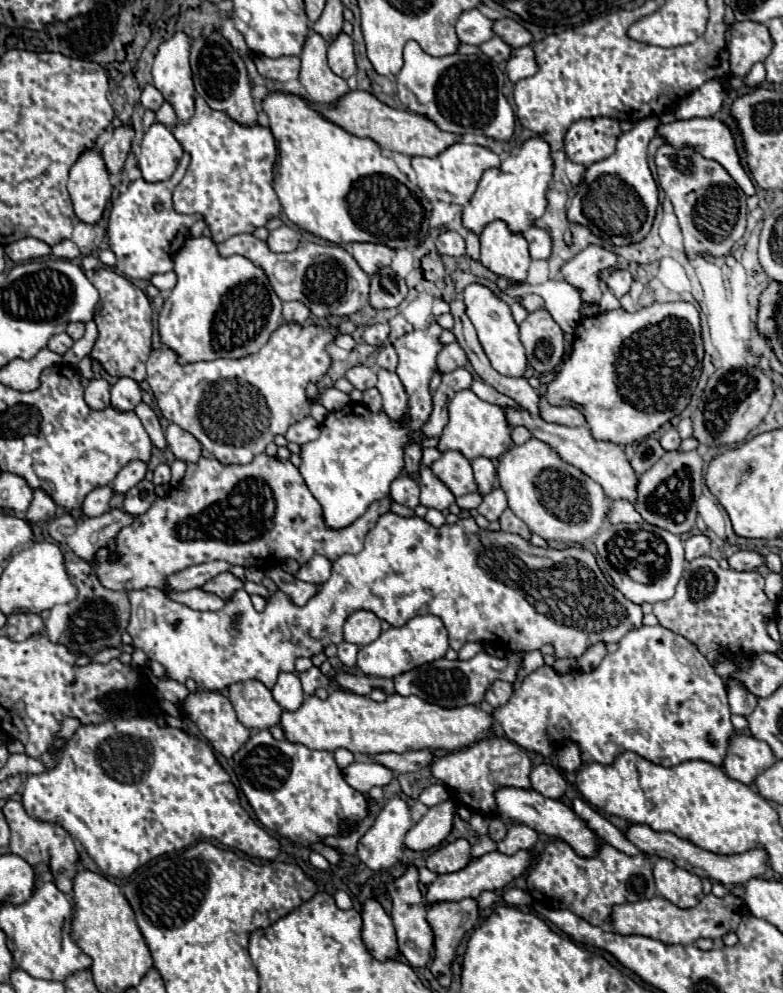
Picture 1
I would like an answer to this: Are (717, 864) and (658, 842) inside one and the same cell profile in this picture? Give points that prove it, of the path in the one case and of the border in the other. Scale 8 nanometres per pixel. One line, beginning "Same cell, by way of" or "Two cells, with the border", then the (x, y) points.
Same cell, by way of (668, 837)

